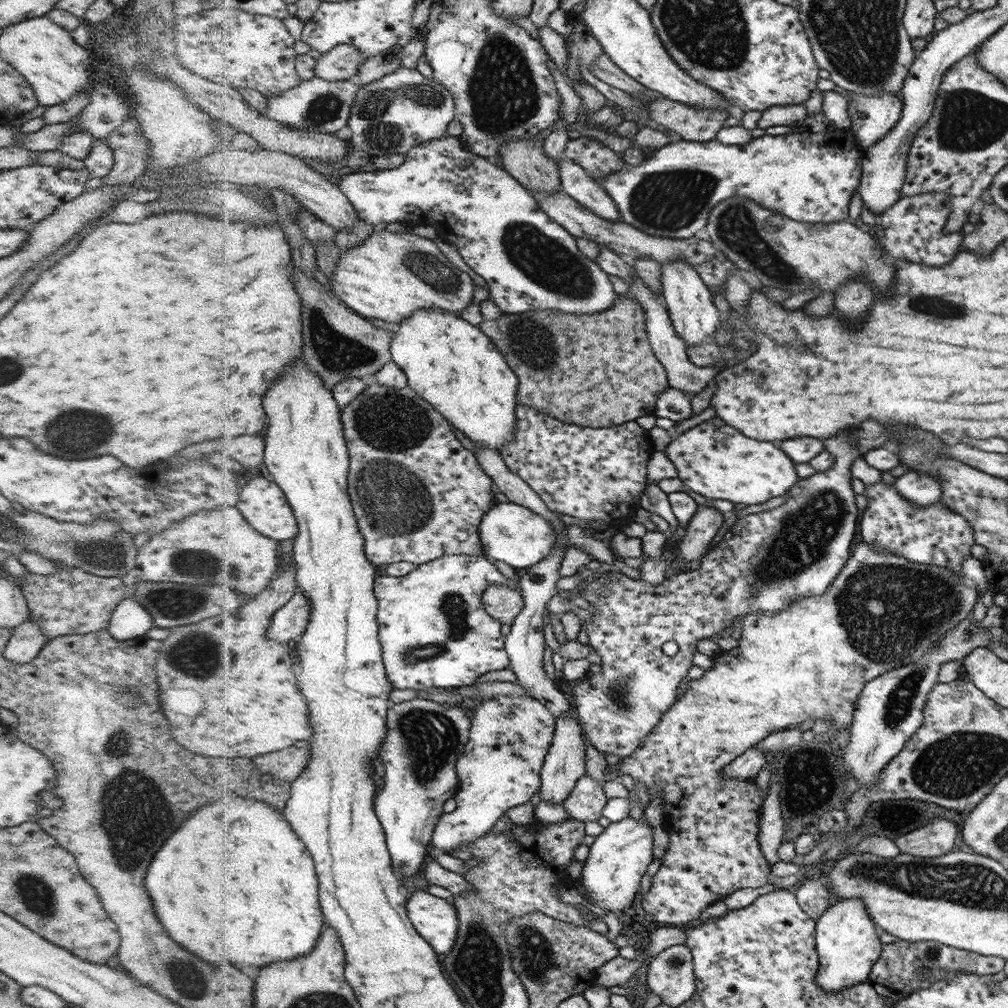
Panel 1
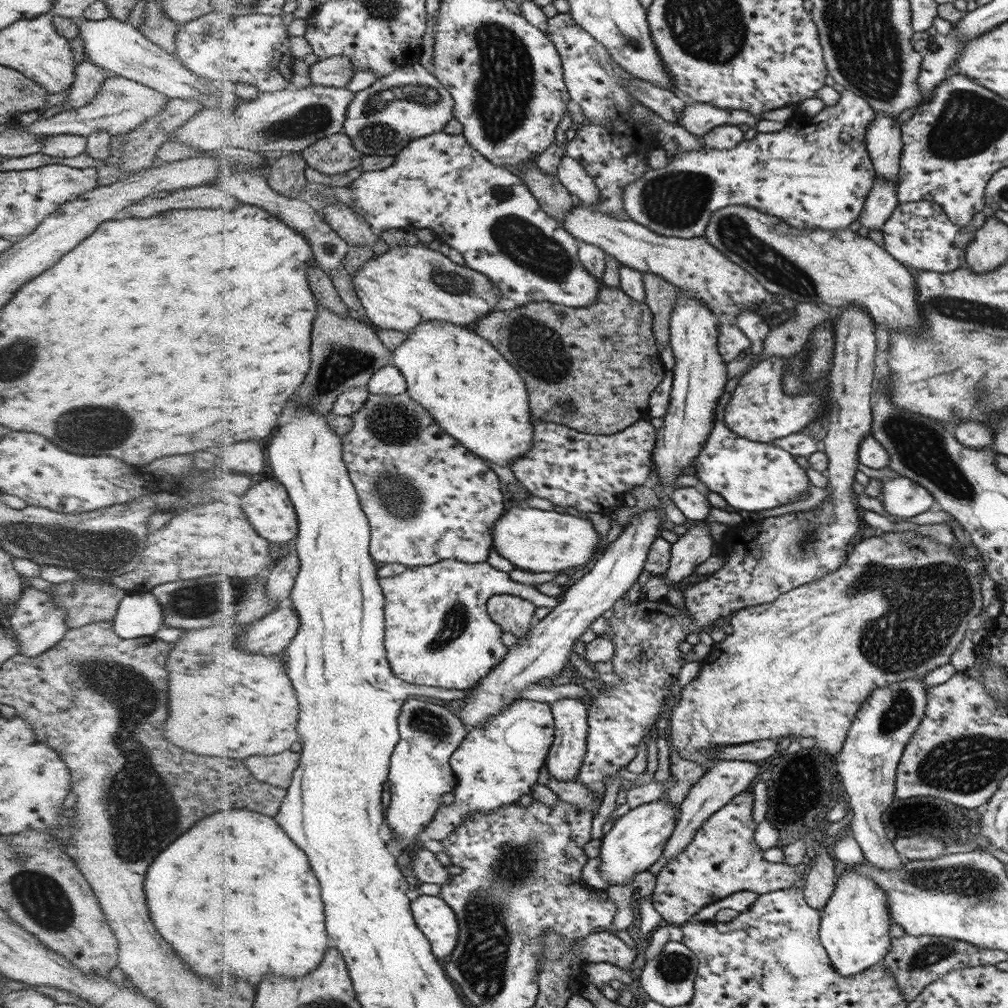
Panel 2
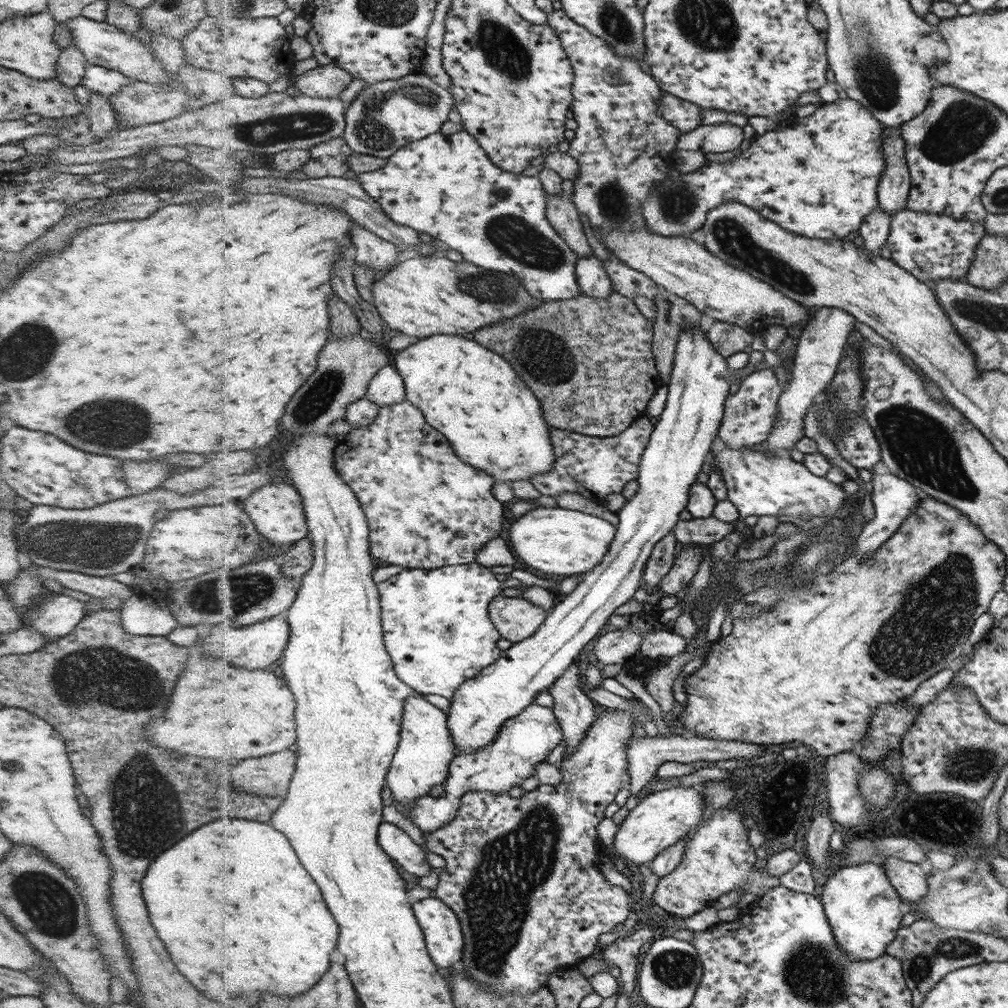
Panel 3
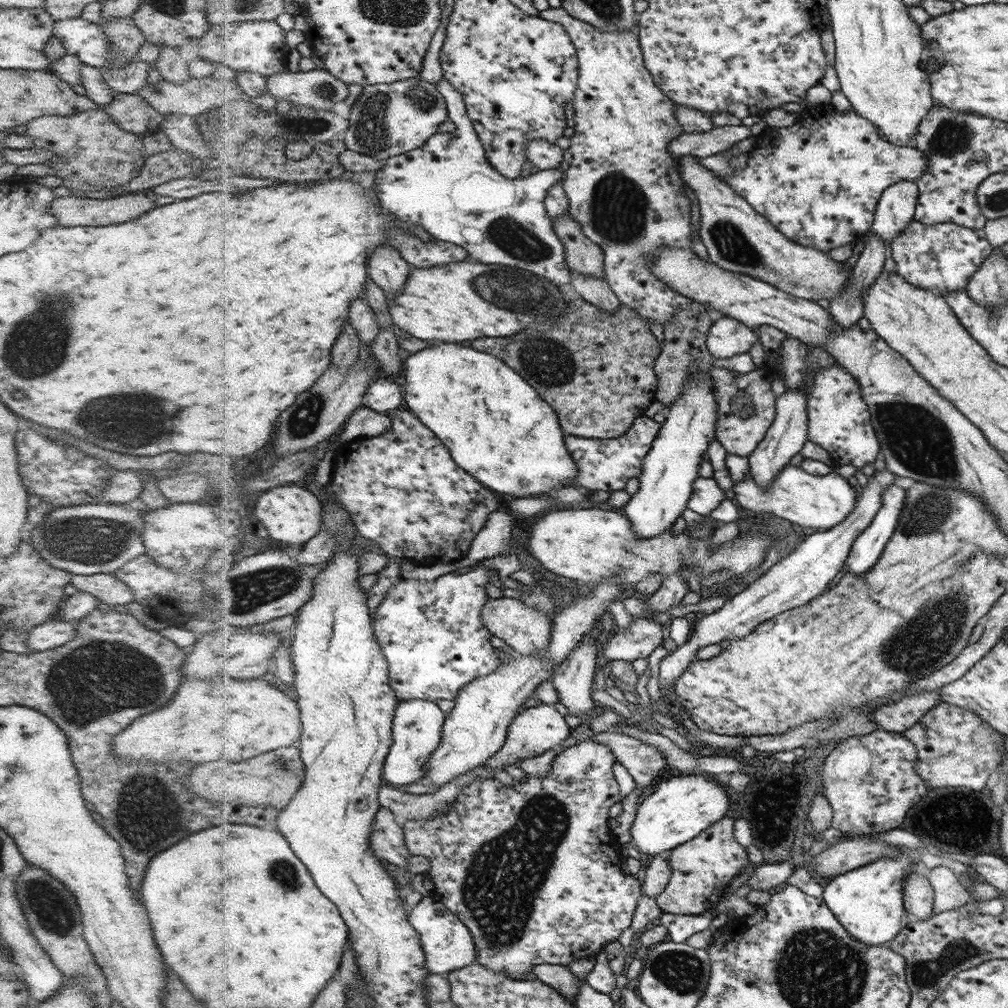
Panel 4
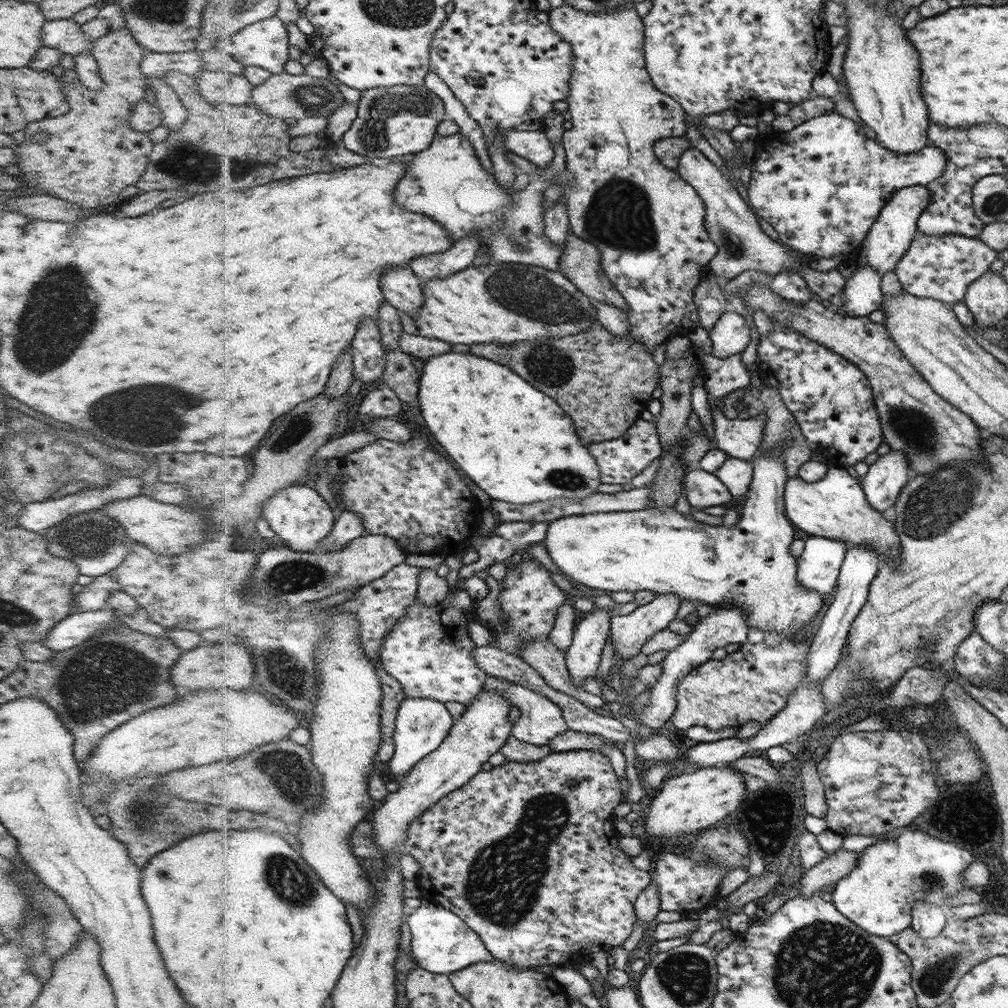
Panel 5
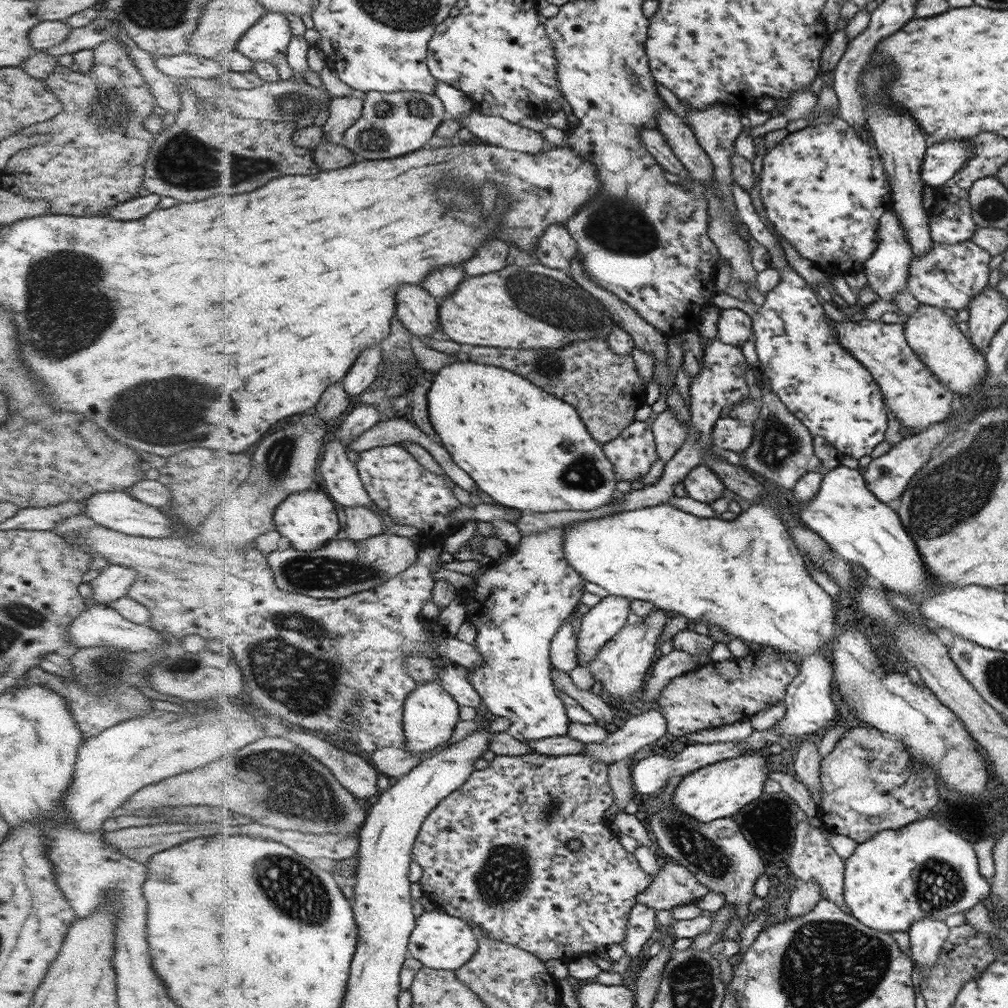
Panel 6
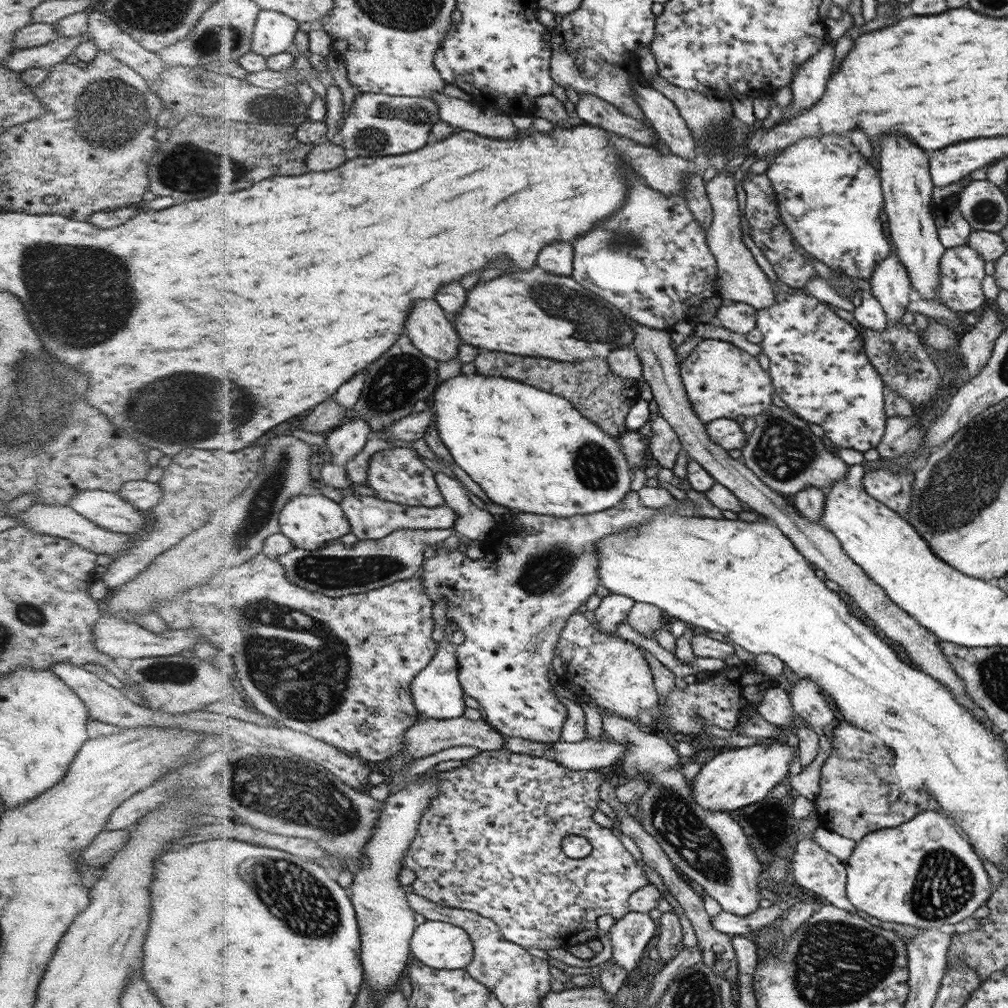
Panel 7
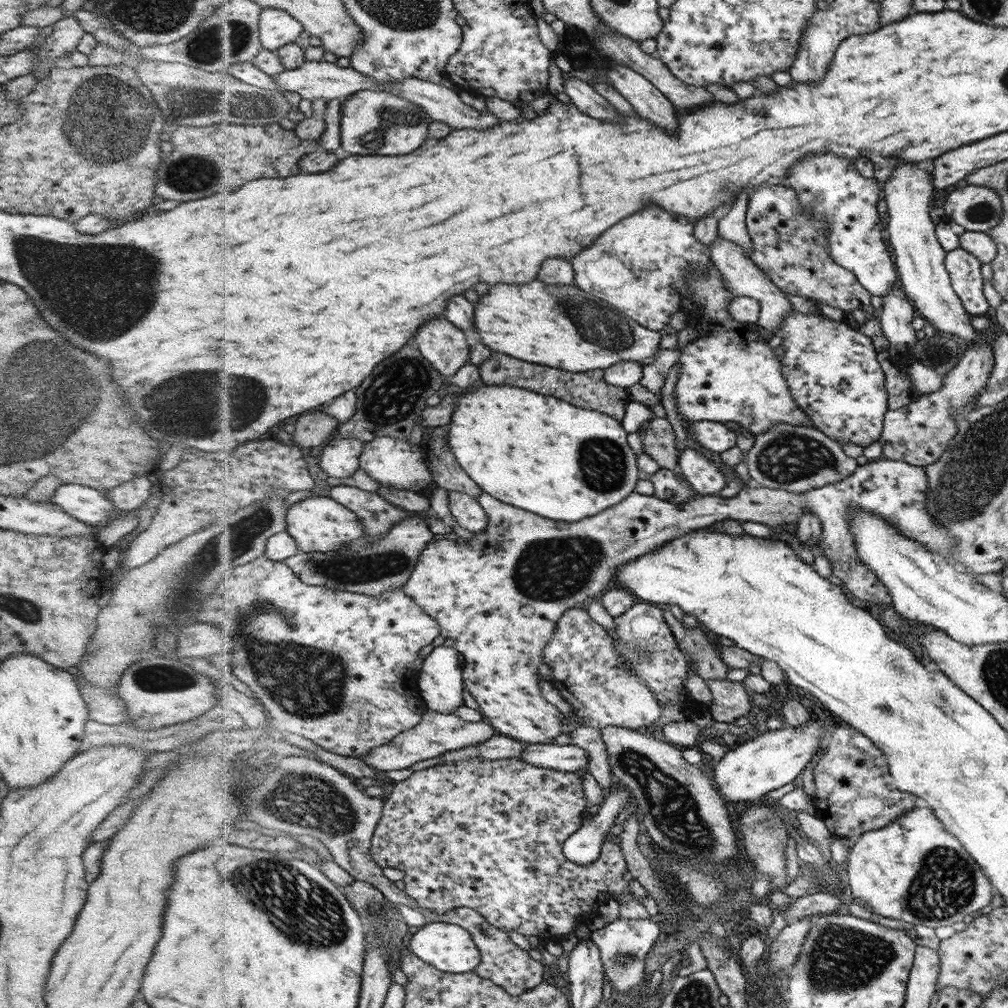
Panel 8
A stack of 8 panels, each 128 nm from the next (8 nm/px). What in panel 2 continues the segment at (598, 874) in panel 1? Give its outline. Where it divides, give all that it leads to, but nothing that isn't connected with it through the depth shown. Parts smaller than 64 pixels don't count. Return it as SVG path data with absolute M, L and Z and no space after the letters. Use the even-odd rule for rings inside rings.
M667 794L660 798L630 809L628 813L616 819L609 832L600 839L599 868L603 879L609 880L611 889L628 882L635 874L650 869L650 866L660 858L662 846L671 838L679 824L680 809L675 809Z

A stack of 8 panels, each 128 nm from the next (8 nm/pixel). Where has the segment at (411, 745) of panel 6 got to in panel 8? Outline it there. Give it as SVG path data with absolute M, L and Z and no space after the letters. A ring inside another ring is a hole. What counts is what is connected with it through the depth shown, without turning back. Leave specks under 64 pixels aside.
M438 646L424 663L424 668L419 672L419 683L422 696L427 700L430 710L442 714L458 714L458 709L467 704L467 682L464 678L466 662L463 654L455 646Z

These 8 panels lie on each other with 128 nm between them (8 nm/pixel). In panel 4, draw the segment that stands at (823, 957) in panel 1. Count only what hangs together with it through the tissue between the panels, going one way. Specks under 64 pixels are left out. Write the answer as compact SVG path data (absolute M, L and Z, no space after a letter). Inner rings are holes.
M899 846L897 857L876 860L823 883L823 899L831 911L849 934L865 945L889 944L908 924L905 906L902 906L902 888L909 872L920 869L924 873L925 864L916 849Z

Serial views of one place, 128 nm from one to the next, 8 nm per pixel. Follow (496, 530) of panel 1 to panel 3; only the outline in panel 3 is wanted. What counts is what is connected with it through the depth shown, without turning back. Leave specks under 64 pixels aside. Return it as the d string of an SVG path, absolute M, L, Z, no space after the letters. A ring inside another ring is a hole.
M559 506L541 507L515 518L508 542L518 558L538 572L565 577L577 574L581 578L603 562L617 535L617 527L608 520L581 511Z

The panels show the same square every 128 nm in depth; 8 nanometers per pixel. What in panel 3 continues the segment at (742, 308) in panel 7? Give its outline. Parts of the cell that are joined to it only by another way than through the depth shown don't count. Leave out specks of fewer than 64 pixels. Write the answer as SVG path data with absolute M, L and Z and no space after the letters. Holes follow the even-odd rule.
M716 321L705 333L707 339L714 344L716 352L723 357L732 356L732 354L744 350L748 351L750 343L753 341L753 333L729 322Z

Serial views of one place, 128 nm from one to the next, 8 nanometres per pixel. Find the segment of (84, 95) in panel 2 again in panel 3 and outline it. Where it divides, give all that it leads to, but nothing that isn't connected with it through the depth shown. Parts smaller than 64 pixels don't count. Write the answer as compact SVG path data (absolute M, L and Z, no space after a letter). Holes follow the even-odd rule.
M87 64L85 66L85 75L80 85L86 87L92 93L105 95L117 94L122 86L132 84L134 78L125 77L122 73L115 70Z

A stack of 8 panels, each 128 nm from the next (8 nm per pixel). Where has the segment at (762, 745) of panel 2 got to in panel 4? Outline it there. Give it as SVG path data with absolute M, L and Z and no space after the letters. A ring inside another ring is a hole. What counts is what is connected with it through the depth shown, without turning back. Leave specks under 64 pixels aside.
M612 730L599 734L591 734L584 740L591 739L611 748L617 761L626 768L634 782L640 788L652 784L662 768L667 768L665 756L653 746L646 744L627 734L616 733Z

